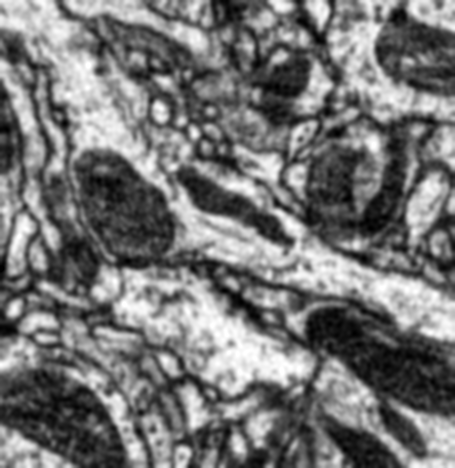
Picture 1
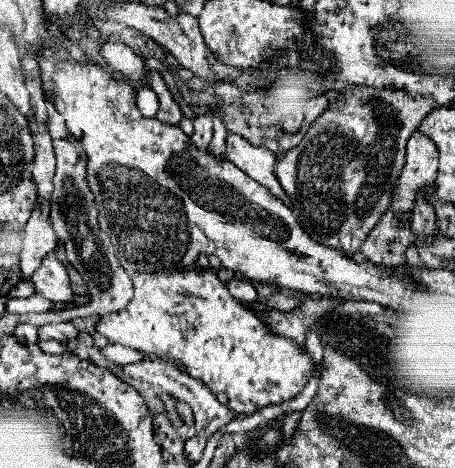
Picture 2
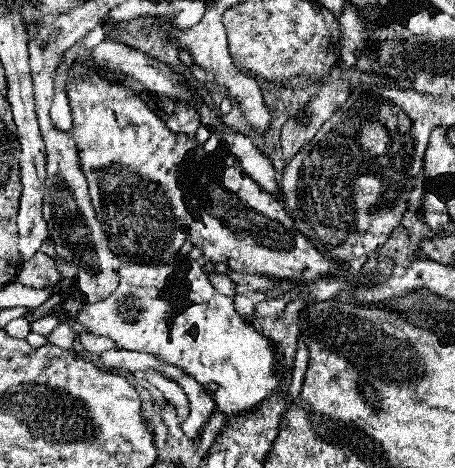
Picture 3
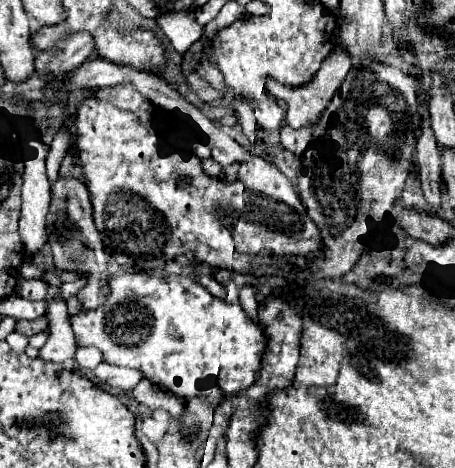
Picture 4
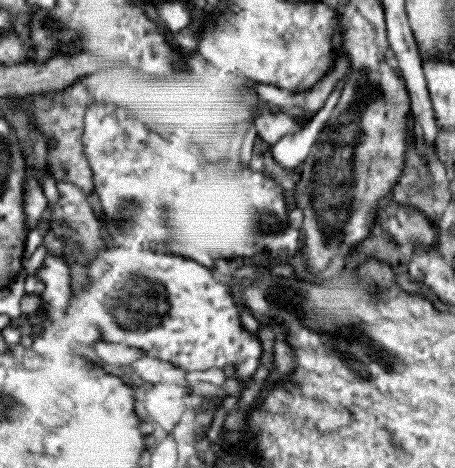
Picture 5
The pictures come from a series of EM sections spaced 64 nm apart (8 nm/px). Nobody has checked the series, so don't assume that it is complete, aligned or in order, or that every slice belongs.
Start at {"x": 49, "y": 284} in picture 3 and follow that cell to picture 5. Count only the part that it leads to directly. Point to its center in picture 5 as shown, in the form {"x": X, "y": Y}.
{"x": 34, "y": 285}

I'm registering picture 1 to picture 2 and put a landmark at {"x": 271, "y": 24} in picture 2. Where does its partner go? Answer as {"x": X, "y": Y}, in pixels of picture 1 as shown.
{"x": 285, "y": 37}

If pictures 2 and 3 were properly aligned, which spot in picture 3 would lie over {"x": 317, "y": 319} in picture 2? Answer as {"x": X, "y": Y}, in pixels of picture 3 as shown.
{"x": 303, "y": 313}

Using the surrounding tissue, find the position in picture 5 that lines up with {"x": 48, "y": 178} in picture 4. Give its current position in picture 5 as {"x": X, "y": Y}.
{"x": 43, "y": 175}

